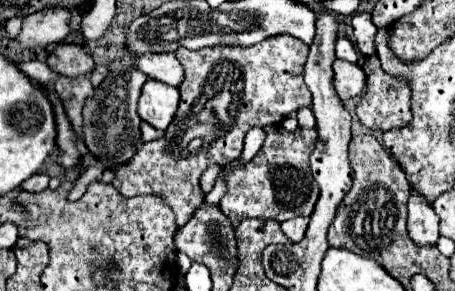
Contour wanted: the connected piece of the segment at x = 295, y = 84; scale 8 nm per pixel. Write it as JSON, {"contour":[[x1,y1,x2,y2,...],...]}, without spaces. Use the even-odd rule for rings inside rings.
{"contour":[[280,34,266,38,254,46,208,46,202,50,178,48,176,58,186,70,186,78,180,84,180,106,166,128,164,136,152,142,146,142,132,162,118,168,112,186,122,196,138,196,138,194,162,194,166,192,166,200,174,208,176,228,182,228,190,216,194,216,200,206,200,176,210,164,226,166,240,158,244,148,244,136,250,128,262,124,280,124,286,116,294,114,302,106,312,104,312,94,304,84,304,64,308,58,308,46,298,38]]}

